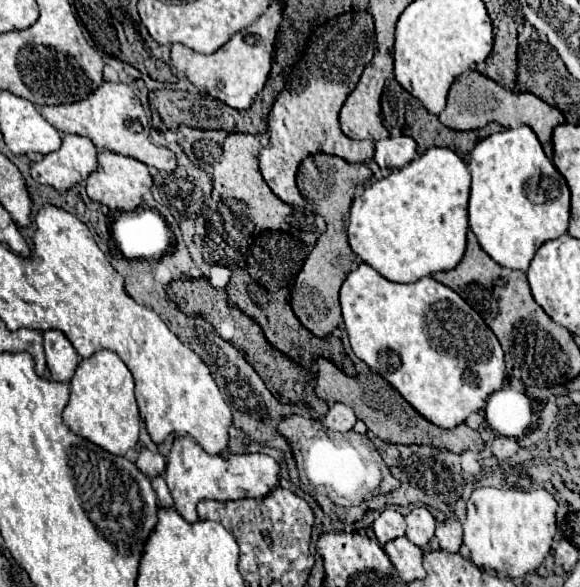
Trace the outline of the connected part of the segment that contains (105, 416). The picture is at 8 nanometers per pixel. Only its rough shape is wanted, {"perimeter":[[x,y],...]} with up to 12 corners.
{"perimeter":[[115,352],[81,360],[63,422],[125,456],[139,442],[129,368]]}

